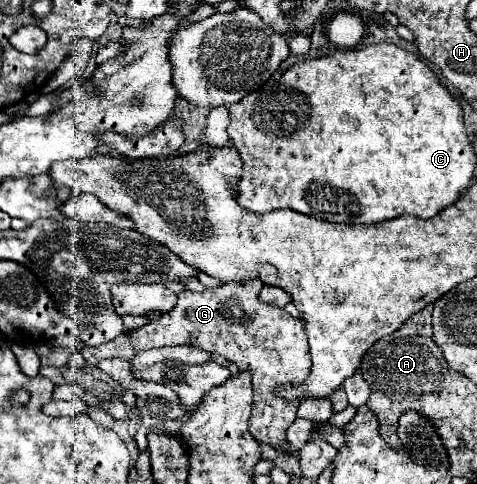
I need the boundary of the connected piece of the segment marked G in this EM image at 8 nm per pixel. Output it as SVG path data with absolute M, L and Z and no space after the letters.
M252 279L246 283L224 283L220 287L206 289L204 293L184 291L178 295L176 309L162 313L160 319L148 321L144 327L126 331L98 347L84 347L82 357L88 365L98 365L102 359L132 359L140 351L170 345L194 345L204 351L218 353L236 363L240 371L248 371L252 375L254 401L252 417L248 421L250 433L260 443L284 445L284 429L288 429L288 425L296 419L298 401L296 405L292 405L292 401L280 401L274 387L304 381L310 373L310 353L304 337L304 323L288 317L282 309L260 305L260 289L262 283Z

